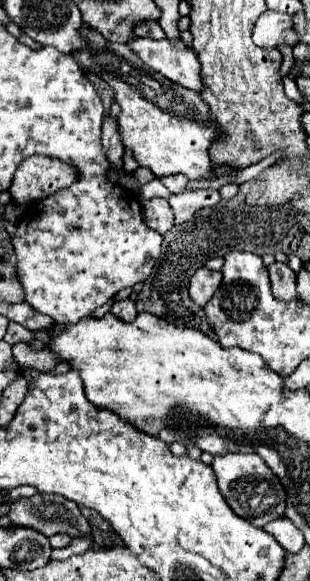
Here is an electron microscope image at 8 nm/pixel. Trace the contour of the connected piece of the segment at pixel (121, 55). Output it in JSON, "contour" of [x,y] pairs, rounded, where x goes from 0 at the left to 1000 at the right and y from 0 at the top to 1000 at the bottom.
{"contour":[[[274,48],[274,59],[287,65],[287,79],[281,79],[281,86],[248,93],[248,103],[261,107],[261,117],[287,117],[287,124],[306,124],[332,138],[345,138],[352,148],[371,151],[371,158],[377,158],[371,172],[377,172],[377,179],[390,179],[390,196],[384,196],[390,238],[397,238],[403,255],[429,258],[429,265],[455,286],[481,289],[506,306],[526,306],[545,299],[597,299],[610,310],[648,310],[648,306],[674,310],[674,306],[732,303],[732,299],[765,296],[765,289],[706,286],[674,275],[674,255],[694,241],[713,238],[706,234],[713,227],[706,227],[700,210],[681,203],[681,189],[674,189],[668,176],[655,176],[642,162],[590,151],[590,148],[565,148],[565,141],[539,141],[539,134],[526,134],[500,120],[474,117],[468,107],[455,107],[455,100],[442,100],[442,93],[429,93],[410,76],[358,76],[319,55],[306,55],[294,48]]]}

